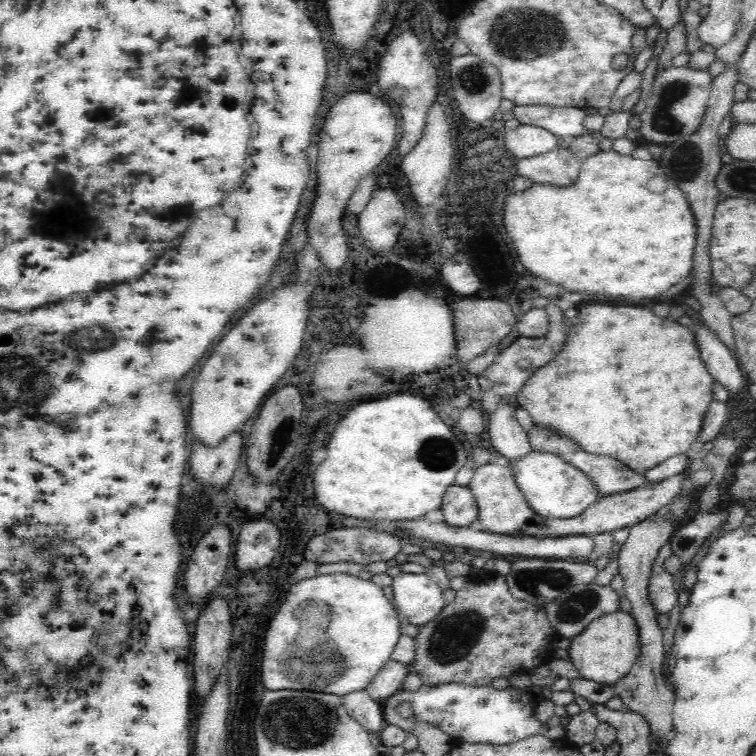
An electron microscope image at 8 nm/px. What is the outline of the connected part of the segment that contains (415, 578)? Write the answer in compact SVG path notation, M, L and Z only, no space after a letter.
M402 572L392 577L394 606L410 624L421 627L444 608L443 590L426 573Z

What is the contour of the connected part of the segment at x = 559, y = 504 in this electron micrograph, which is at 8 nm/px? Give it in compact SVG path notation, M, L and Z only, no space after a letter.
M530 450L524 458L514 460L511 469L528 506L540 516L572 519L583 514L598 500L597 486L590 477L553 452Z

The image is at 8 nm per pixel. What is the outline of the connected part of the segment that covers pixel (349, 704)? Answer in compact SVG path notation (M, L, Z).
M366 689L355 690L341 696L344 709L366 731L380 733L385 728L384 712L380 701L374 700Z

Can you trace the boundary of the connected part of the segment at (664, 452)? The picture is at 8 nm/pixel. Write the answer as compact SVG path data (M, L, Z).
M590 304L576 310L580 322L568 327L568 336L564 348L554 357L554 360L538 368L536 372L523 384L520 392L516 394L516 404L528 412L533 424L547 426L557 430L562 436L571 438L577 442L582 450L588 454L603 454L611 456L623 462L632 470L648 470L658 464L662 464L667 458L684 454L688 449L698 444L702 419L707 406L711 403L714 378L708 373L706 366L700 358L699 348L695 341L693 330L689 326L678 326L669 317L658 317L652 314L650 308L638 308L638 306L608 306L608 304Z

